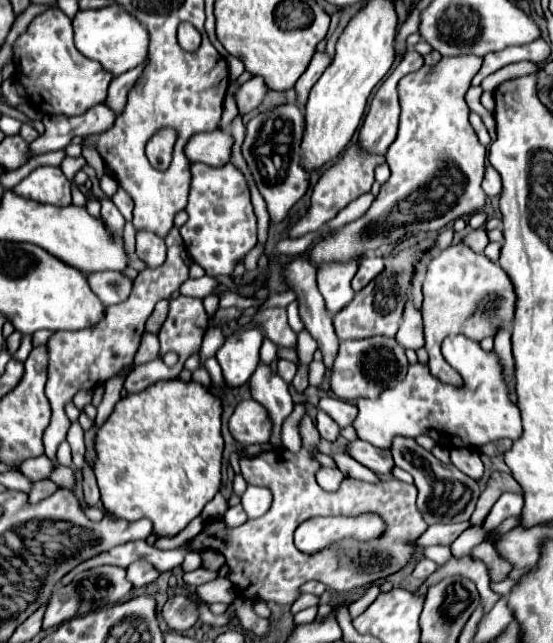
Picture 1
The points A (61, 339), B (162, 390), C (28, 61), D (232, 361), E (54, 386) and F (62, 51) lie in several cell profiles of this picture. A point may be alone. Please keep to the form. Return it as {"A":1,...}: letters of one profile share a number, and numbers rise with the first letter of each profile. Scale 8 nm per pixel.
{"A":1,"B":2,"C":3,"D":4,"E":1,"F":3}

